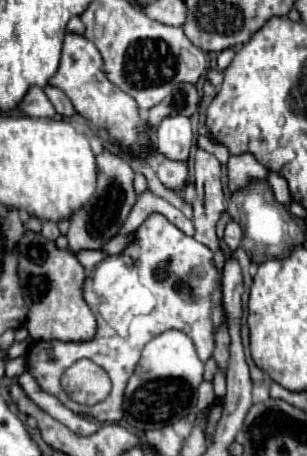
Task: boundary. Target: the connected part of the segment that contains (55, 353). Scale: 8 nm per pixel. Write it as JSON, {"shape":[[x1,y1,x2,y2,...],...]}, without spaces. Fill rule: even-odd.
{"shape":[[151,214,135,232,135,240,119,256,107,256,99,262,85,280,85,300,97,318,97,334,89,342,33,342,27,352,27,370,37,380,39,388,61,400,69,410,83,416,93,416,101,422,119,422,123,418,123,390,133,374,143,346,165,330,185,332,201,358,207,362,213,356,213,334,227,322,219,272,213,262,213,252,183,234,165,216],[79,358,89,358,99,364,111,378,111,394,95,404,83,406,73,402,61,388,63,372]]}

